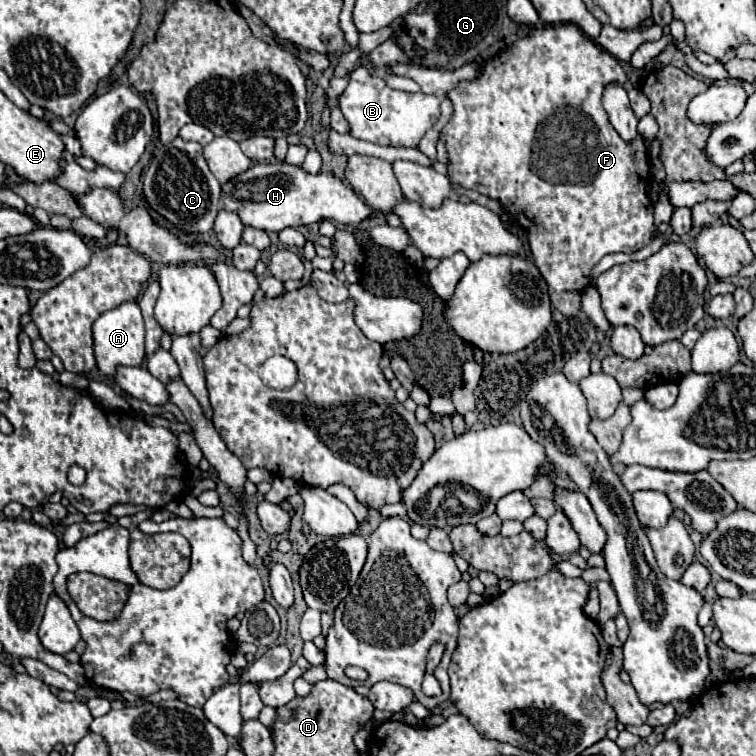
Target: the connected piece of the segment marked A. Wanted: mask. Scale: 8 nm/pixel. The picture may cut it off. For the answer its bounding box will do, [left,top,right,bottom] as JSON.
[94,303,144,377]

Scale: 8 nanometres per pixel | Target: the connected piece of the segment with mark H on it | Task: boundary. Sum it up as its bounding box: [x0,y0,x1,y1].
[222,163,374,233]

